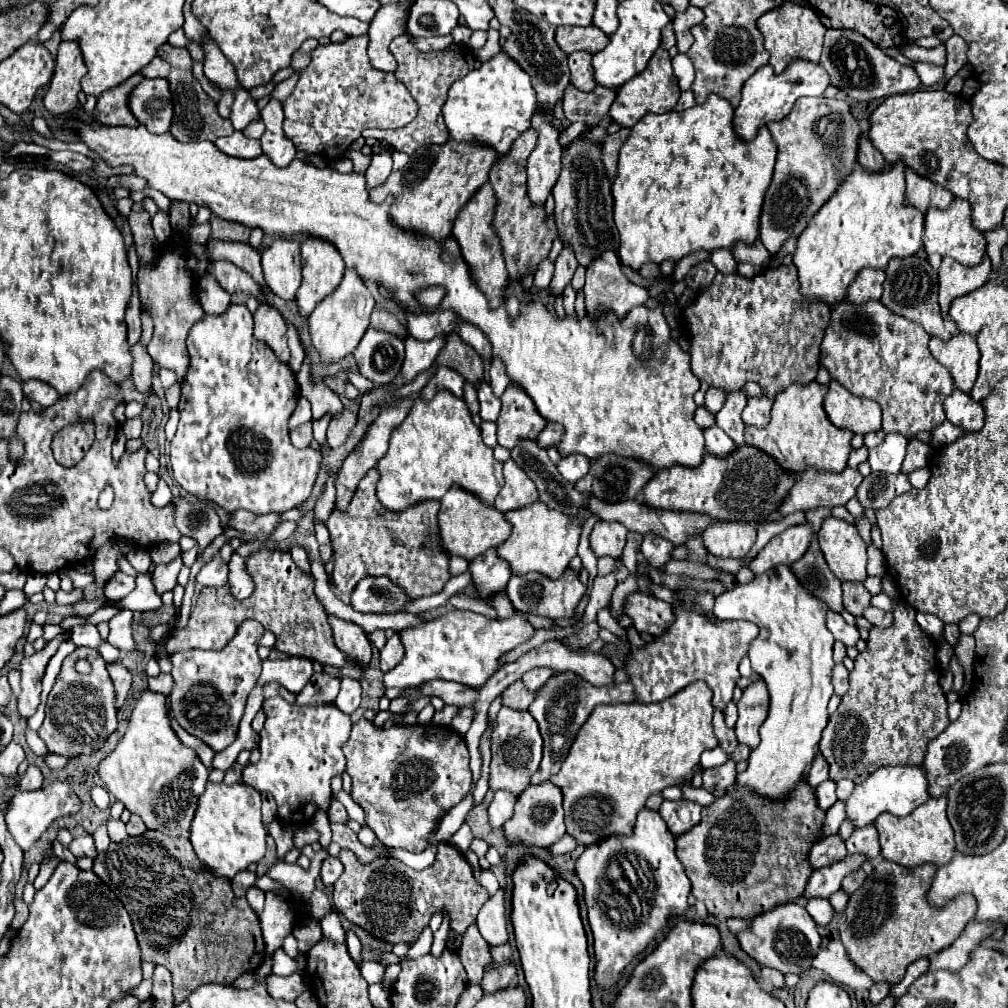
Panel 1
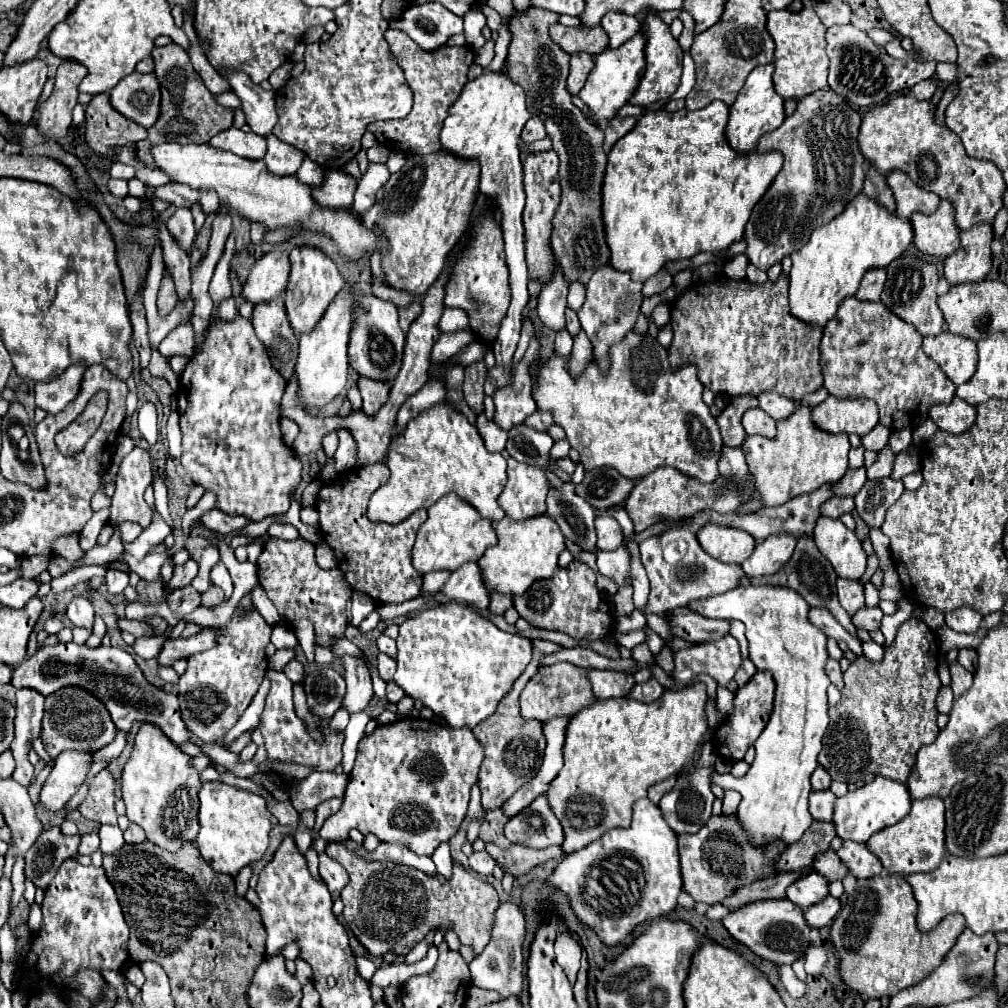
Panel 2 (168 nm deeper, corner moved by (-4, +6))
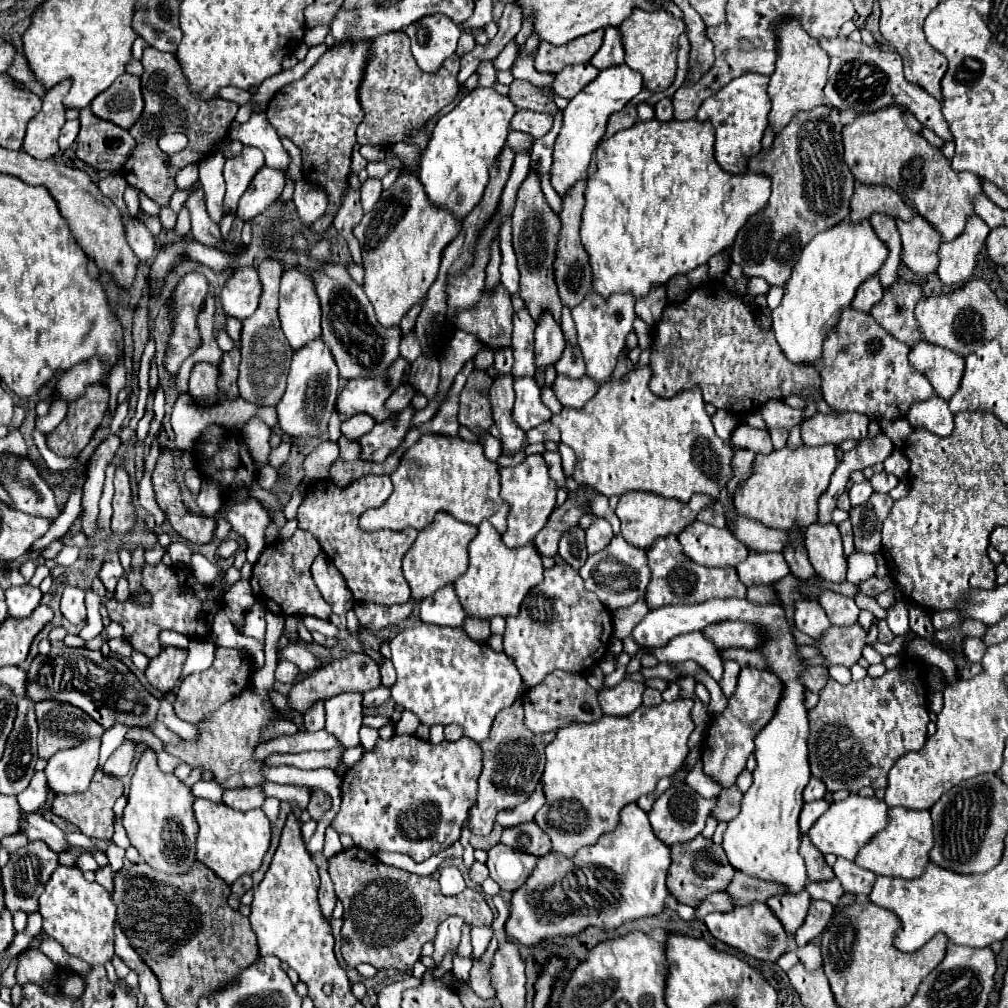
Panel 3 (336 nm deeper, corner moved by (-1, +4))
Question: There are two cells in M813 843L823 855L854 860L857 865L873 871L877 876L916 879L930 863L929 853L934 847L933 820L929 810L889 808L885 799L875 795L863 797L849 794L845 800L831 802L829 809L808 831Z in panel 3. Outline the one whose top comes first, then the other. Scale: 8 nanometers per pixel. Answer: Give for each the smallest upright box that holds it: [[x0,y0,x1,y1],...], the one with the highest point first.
[[808,794,890,860],[854,807,934,879]]

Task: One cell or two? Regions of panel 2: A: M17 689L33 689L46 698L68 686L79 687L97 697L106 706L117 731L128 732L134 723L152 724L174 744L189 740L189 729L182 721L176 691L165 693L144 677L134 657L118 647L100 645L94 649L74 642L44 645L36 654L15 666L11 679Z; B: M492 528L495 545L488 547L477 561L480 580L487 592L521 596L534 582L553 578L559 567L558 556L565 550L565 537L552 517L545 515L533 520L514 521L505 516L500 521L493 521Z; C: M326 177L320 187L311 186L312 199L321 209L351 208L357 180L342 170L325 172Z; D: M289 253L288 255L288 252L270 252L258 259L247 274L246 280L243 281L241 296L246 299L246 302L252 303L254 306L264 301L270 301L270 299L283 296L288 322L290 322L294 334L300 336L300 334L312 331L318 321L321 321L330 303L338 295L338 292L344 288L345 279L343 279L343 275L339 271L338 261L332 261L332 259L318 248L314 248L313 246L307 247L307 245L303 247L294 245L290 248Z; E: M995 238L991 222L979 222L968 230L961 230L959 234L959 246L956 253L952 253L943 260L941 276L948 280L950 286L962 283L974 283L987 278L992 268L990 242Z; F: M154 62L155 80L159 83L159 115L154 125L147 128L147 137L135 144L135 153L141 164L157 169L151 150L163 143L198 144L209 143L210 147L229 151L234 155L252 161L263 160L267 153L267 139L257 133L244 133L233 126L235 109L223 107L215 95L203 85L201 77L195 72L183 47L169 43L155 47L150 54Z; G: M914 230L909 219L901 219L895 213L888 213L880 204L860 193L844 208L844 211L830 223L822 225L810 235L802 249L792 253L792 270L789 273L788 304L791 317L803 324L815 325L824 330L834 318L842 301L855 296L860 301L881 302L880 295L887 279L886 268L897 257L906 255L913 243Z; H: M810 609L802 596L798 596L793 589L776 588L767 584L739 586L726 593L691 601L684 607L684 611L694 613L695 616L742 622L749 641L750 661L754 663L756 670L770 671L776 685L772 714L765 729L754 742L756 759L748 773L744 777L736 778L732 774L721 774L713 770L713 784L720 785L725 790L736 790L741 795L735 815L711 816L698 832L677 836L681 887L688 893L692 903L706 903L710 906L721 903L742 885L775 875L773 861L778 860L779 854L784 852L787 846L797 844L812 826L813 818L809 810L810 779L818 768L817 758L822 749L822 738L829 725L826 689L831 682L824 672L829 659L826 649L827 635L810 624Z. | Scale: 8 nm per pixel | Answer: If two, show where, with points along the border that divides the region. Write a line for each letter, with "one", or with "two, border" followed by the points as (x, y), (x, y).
A: one
B: one
C: one
D: two, border (289, 255), (289, 274), (286, 277), (283, 295)
E: one
F: two, border (233, 126), (218, 132), (208, 142)
G: two, border (885, 268), (870, 268), (861, 279), (854, 293), (855, 295)
H: two, border (735, 814), (746, 839), (755, 847), (774, 841), (781, 841), (786, 846)

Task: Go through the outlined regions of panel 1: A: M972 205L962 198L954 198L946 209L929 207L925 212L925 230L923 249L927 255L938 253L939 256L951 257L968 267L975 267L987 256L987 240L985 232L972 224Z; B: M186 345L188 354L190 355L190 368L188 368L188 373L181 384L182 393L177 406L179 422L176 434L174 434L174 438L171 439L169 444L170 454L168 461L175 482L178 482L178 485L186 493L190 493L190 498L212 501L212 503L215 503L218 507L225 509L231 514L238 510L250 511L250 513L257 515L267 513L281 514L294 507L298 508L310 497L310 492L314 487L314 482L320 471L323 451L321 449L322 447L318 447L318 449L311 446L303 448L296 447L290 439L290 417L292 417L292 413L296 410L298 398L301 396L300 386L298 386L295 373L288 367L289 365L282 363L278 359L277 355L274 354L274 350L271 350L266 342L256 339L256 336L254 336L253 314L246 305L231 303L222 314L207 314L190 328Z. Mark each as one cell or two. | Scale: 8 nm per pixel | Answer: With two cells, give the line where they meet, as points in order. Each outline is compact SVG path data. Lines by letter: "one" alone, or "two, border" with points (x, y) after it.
A: one
B: one

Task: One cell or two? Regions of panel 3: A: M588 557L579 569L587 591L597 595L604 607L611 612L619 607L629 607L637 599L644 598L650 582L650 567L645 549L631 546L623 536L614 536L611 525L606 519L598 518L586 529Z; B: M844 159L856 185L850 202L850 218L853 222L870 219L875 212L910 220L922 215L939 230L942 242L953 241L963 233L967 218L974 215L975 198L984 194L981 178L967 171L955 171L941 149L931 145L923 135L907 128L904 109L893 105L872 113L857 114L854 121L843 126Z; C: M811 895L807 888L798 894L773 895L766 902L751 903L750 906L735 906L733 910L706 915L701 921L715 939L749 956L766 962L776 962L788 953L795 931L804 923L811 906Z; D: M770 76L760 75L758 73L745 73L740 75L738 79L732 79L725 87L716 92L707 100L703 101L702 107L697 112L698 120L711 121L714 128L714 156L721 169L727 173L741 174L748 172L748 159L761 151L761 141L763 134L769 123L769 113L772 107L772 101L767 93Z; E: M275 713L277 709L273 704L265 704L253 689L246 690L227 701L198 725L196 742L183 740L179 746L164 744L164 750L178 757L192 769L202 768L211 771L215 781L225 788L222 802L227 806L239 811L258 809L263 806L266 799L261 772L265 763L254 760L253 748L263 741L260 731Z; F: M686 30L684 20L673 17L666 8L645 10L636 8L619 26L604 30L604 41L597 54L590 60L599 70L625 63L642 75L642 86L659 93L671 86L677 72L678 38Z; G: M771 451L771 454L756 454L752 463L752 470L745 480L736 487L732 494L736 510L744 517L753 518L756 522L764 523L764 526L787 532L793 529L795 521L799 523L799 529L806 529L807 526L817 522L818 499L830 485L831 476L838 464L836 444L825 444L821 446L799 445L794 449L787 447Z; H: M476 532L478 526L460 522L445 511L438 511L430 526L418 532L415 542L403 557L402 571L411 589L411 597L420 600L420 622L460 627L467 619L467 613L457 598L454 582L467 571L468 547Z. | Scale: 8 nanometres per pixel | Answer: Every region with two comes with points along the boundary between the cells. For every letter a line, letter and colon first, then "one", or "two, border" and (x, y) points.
A: two, border (613, 535), (612, 539), (600, 550), (593, 554), (588, 554)
B: two, border (856, 182), (888, 185), (897, 191), (918, 214)
C: two, border (766, 901), (767, 906), (778, 921), (793, 934)
D: one
E: two, border (263, 782), (258, 785), (236, 786), (225, 790)
F: two, border (619, 26), (624, 50), (624, 62)
G: one
H: two, border (453, 583), (441, 586), (432, 594), (420, 600)

